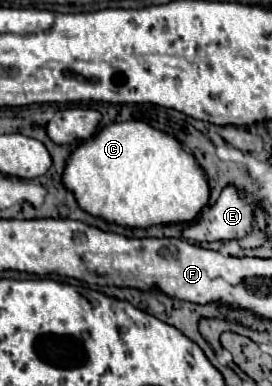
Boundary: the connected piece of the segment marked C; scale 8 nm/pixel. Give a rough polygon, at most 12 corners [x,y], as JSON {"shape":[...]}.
{"shape":[[141,120],[77,144],[61,184],[123,228],[193,222],[211,196]]}

